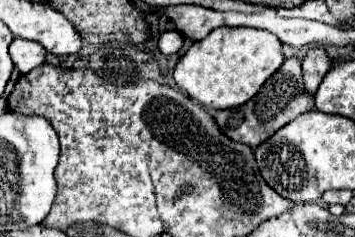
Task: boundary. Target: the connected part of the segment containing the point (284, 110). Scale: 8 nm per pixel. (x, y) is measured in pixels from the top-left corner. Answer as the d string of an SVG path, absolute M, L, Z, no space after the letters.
M287 57L285 63L281 65L281 69L265 81L263 89L251 101L247 101L245 105L241 105L237 109L217 111L215 121L225 131L227 137L231 137L233 141L247 143L249 147L255 149L259 143L269 139L277 129L281 129L283 125L287 125L289 121L299 117L301 113L307 113L313 109L315 109L315 97L311 93L307 93L307 89L303 85L301 59Z

